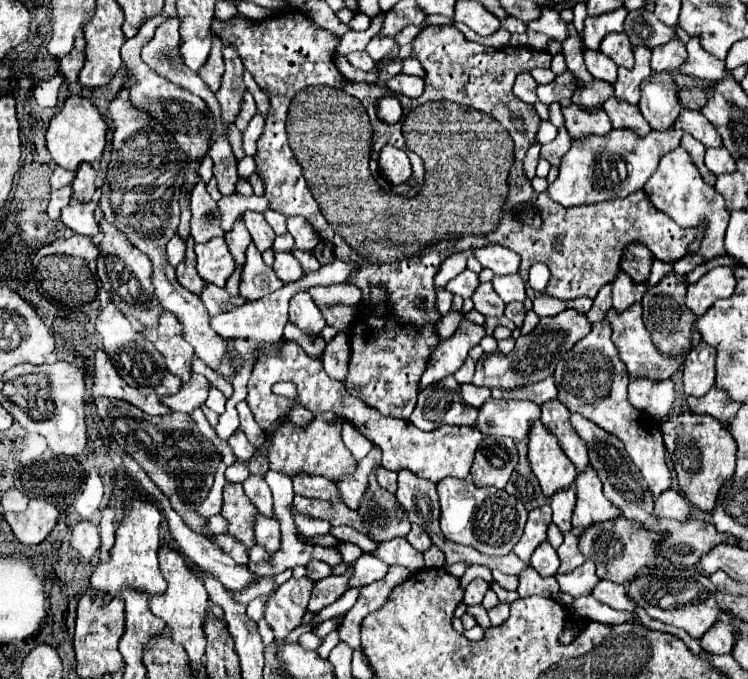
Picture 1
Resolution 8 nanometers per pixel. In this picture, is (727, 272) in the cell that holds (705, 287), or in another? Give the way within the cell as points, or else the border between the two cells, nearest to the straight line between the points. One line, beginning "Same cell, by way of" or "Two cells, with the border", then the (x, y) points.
Same cell, by way of (715, 281)

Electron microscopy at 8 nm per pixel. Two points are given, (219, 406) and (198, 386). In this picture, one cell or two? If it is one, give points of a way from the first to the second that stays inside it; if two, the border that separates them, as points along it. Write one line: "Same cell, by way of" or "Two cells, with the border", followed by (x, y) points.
Two cells, with the border (205, 404), (207, 402), (207, 399), (209, 398), (211, 386)

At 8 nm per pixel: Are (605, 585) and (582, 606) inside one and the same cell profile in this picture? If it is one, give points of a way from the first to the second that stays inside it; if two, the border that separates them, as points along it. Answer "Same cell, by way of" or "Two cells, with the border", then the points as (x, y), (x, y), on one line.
Two cells, with the border (591, 594), (597, 601), (605, 603), (605, 605), (609, 605), (610, 608), (616, 609), (618, 612), (629, 612), (632, 616), (636, 617)

